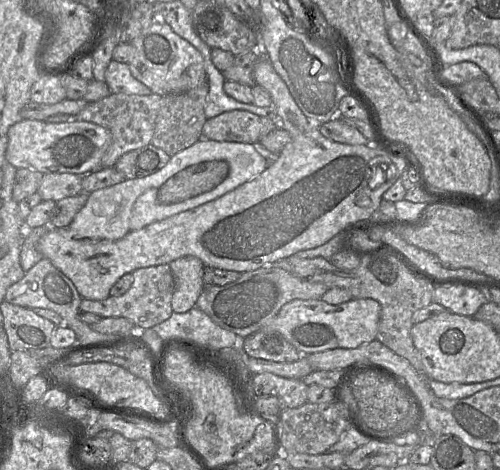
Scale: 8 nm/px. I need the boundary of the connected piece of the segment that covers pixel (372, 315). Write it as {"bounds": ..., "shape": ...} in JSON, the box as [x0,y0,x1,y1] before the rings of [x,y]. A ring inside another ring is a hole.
{"bounds":[260,299,381,355],"shape":[[[295,299],[286,303],[260,330],[278,332],[302,355],[310,355],[336,348],[354,349],[375,340],[380,314],[381,305],[374,299],[352,299],[339,305],[321,299]]]}

